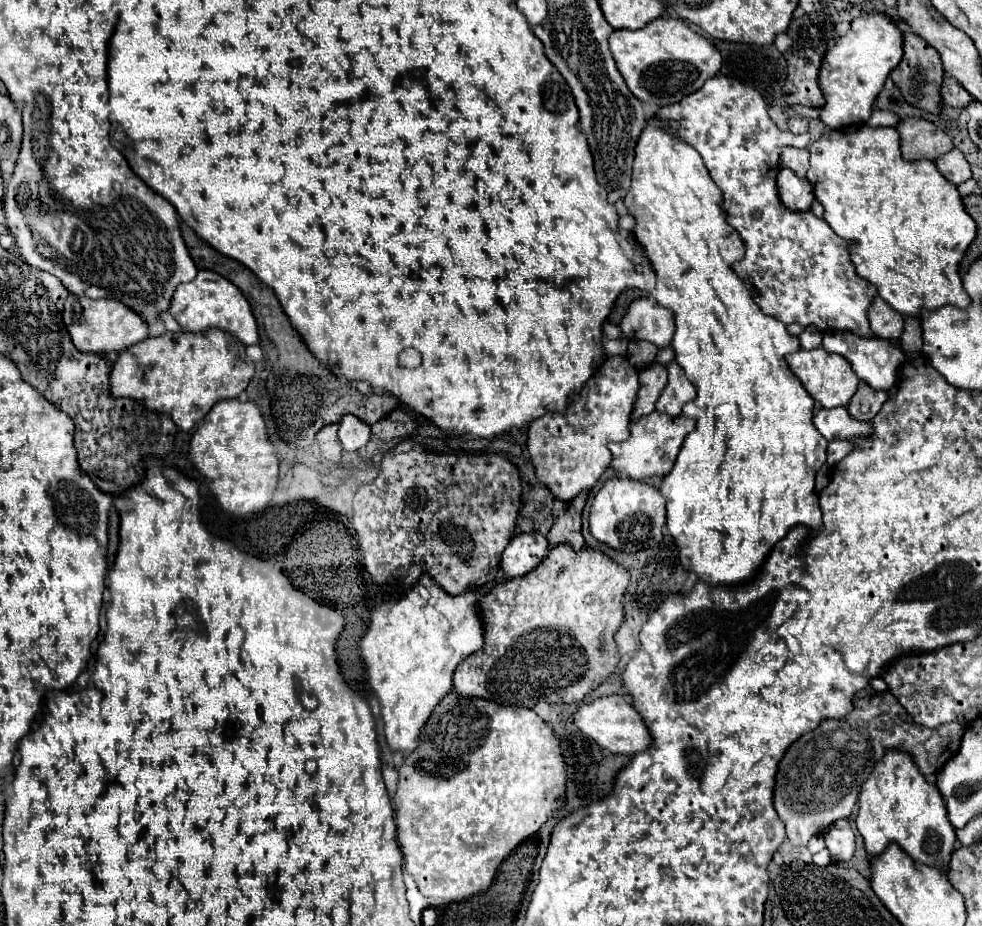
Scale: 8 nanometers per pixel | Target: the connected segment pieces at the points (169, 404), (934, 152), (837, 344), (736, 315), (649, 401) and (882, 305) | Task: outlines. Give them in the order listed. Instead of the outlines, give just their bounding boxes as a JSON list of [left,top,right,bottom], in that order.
[[110,328,254,432],[898,118,954,162],[822,332,904,390],[624,120,828,586],[634,364,668,418],[868,296,902,338]]

